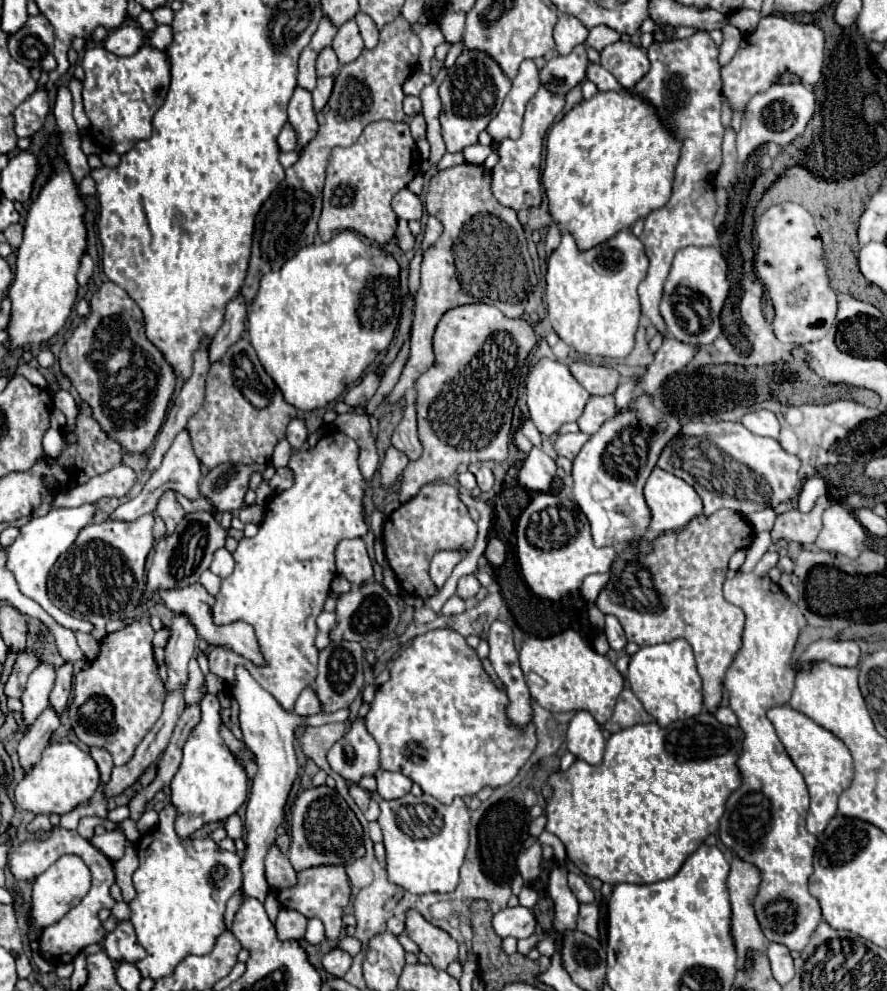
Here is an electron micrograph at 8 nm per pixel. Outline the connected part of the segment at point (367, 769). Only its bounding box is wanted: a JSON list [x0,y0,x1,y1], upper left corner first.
[327,719,379,783]

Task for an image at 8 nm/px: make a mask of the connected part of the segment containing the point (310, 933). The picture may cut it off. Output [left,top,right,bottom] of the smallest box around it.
[301,919,323,945]

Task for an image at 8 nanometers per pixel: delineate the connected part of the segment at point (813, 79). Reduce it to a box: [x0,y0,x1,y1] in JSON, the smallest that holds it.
[721,15,825,109]

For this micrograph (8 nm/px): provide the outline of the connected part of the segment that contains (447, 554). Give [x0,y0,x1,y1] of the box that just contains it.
[429,551,463,589]

